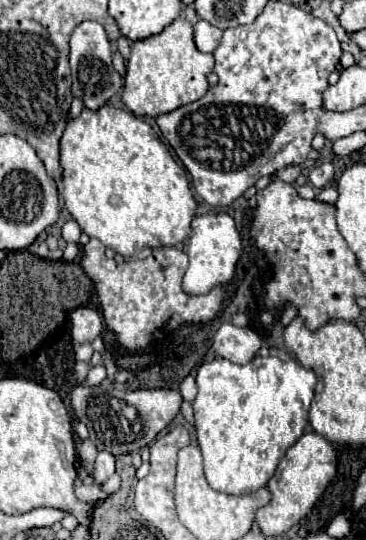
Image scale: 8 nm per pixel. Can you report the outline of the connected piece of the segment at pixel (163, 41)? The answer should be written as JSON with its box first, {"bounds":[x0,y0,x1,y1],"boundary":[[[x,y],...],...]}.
{"bounds":[121,17,213,117],"boundary":[[[179,17],[161,33],[131,43],[131,55],[125,63],[125,85],[121,101],[137,117],[159,117],[187,103],[201,99],[207,89],[207,75],[213,71],[213,55],[199,53],[193,43],[193,27]]]}

